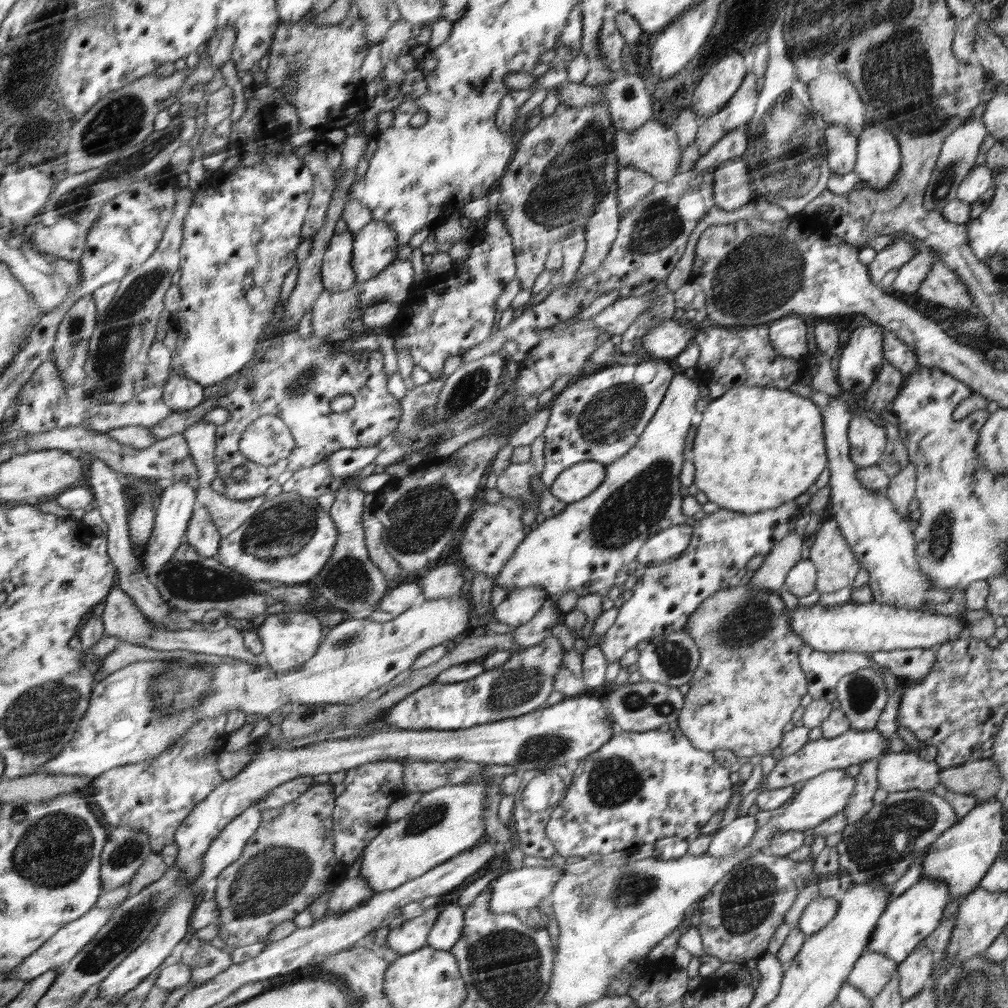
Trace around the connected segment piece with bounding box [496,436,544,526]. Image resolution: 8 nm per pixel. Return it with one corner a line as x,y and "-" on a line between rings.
538,437
531,444
532,454
528,462
512,464
498,475
496,489
506,497
518,497
526,503
527,510
523,514
523,523
531,526
535,522
540,504
540,496
531,487
531,478
538,475
541,478
544,471
544,437

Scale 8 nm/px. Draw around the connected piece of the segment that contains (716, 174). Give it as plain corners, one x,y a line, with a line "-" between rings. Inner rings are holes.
744,157
728,159
713,170
713,192
716,206
736,210
750,200
751,180

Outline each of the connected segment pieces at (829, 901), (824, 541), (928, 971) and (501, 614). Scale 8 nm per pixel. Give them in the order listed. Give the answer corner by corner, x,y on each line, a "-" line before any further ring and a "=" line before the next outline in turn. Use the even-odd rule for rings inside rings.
819,896
804,909
798,921
798,929
805,934
806,938
814,935
834,920
838,910
836,898
=
828,520
821,523
815,536
809,560
817,570
816,595
851,588
862,565
839,532
838,522
=
921,943
898,966
899,996
903,1001
914,998
916,994
928,987
934,970
933,952
=
541,587
514,590
494,609
493,616
498,622
519,627
534,618
548,598

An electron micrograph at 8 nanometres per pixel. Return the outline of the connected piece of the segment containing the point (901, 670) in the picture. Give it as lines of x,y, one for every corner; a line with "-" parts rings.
897,649
874,652
869,655
876,666
886,670
886,676
912,678
914,681
928,675
928,671
932,671
932,666
935,664
935,649

